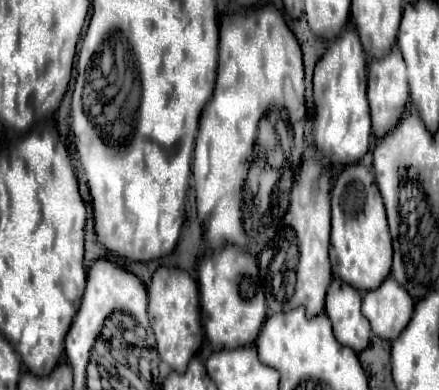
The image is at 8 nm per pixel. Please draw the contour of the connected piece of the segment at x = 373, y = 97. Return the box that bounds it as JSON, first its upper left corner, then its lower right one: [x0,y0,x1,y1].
[367,47,409,139]

